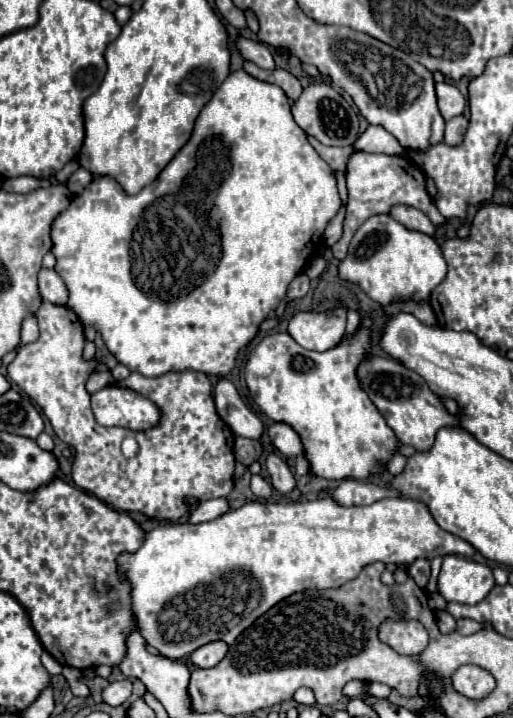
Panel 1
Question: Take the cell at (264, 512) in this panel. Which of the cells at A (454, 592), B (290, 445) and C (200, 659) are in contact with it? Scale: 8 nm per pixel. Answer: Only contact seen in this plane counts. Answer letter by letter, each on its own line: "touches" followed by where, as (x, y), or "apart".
A: touches (458, 554)
B: apart
C: touches (209, 642)

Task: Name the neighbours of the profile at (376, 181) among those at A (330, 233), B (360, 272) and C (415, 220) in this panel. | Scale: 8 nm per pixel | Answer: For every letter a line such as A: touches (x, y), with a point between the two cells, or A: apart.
A: touches (343, 228)
B: touches (358, 228)
C: touches (415, 208)

